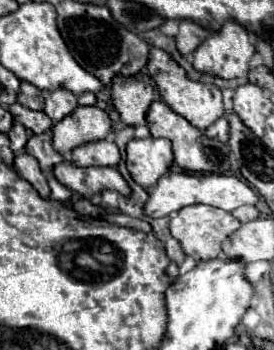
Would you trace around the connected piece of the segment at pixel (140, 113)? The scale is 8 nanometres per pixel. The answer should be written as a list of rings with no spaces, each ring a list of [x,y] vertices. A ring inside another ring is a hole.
[[[146,73],[134,77],[114,77],[112,103],[126,125],[146,125],[146,113],[156,99],[158,91]]]

